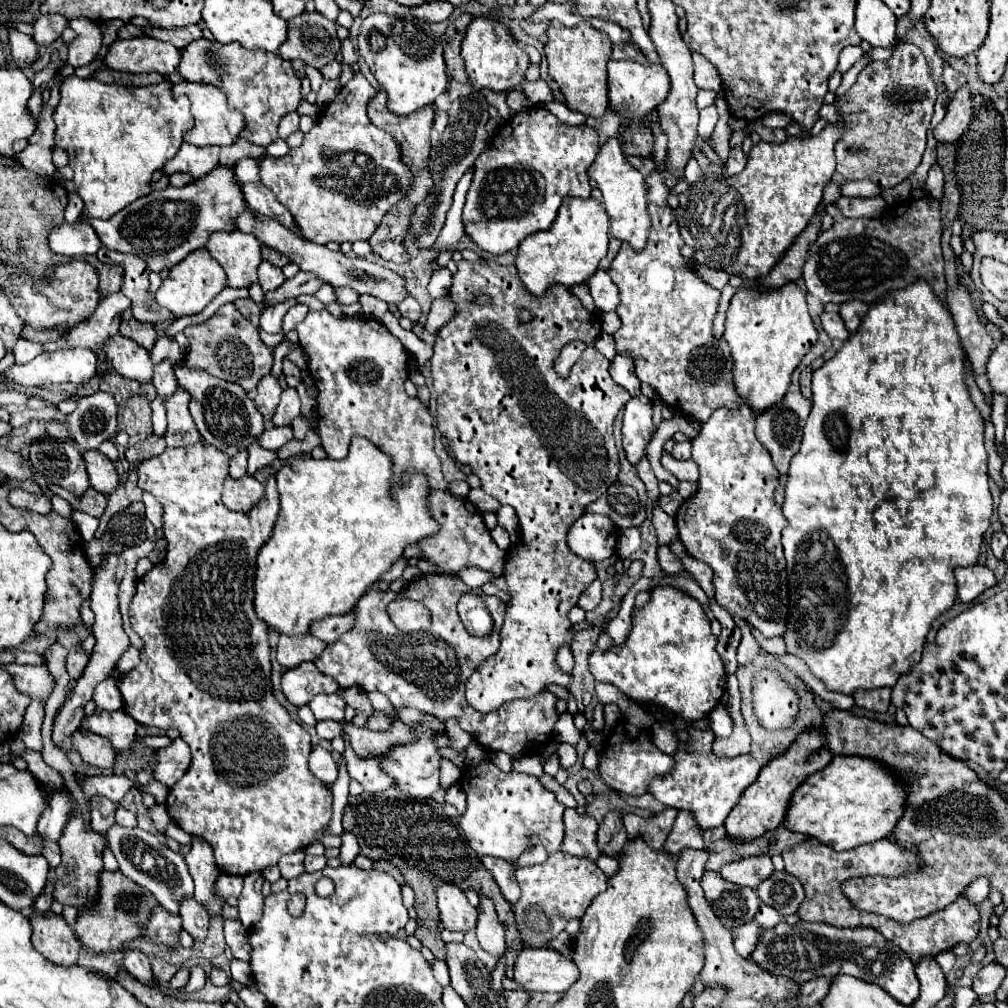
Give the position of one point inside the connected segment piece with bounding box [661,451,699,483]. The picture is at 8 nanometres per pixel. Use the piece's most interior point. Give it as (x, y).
(687, 470)

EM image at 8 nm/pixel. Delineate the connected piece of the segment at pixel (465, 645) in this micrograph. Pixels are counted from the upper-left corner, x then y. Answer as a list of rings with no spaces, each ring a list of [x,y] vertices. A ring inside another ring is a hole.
[[[425,573],[417,580],[411,581],[402,591],[402,595],[406,598],[411,597],[411,593],[415,593],[415,599],[421,601],[429,613],[431,613],[431,625],[427,631],[419,631],[419,633],[401,633],[393,621],[389,619],[385,607],[393,601],[393,597],[397,597],[395,593],[383,593],[379,589],[369,589],[369,593],[365,593],[365,597],[361,597],[361,601],[357,603],[357,625],[353,627],[353,631],[345,633],[345,637],[341,637],[339,641],[327,645],[327,649],[321,653],[321,657],[315,661],[317,669],[325,675],[331,675],[343,689],[345,687],[359,687],[365,693],[369,691],[379,691],[385,693],[389,697],[389,701],[401,709],[401,707],[415,707],[421,709],[425,713],[435,715],[439,721],[447,721],[447,719],[457,719],[461,729],[465,729],[469,735],[473,735],[483,747],[487,747],[489,751],[503,751],[511,757],[519,755],[519,753],[541,753],[541,749],[547,745],[547,741],[553,737],[553,725],[557,721],[557,711],[555,711],[555,701],[557,697],[549,691],[541,691],[533,697],[527,699],[513,699],[505,705],[501,705],[499,709],[491,711],[491,713],[481,713],[475,711],[467,699],[465,699],[465,683],[471,677],[471,673],[485,661],[485,655],[495,655],[499,651],[499,631],[503,625],[503,615],[505,615],[505,605],[501,603],[499,597],[493,595],[485,595],[481,589],[469,589],[459,577],[455,575],[441,575],[441,573]],[[465,593],[475,593],[479,595],[489,613],[495,619],[495,629],[491,635],[485,637],[475,637],[465,633],[467,629],[463,627],[459,615],[457,615],[457,601],[461,595]]]

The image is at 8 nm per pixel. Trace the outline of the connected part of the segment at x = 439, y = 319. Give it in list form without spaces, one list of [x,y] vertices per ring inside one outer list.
[[[445,295],[441,299],[435,299],[433,305],[431,305],[431,311],[427,315],[425,329],[435,335],[451,317],[453,317],[453,303],[449,301],[449,297]]]

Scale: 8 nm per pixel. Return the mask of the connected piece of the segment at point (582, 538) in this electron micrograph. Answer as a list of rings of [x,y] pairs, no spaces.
[[[585,513],[569,529],[569,547],[579,557],[599,563],[615,553],[617,525],[607,515]]]

